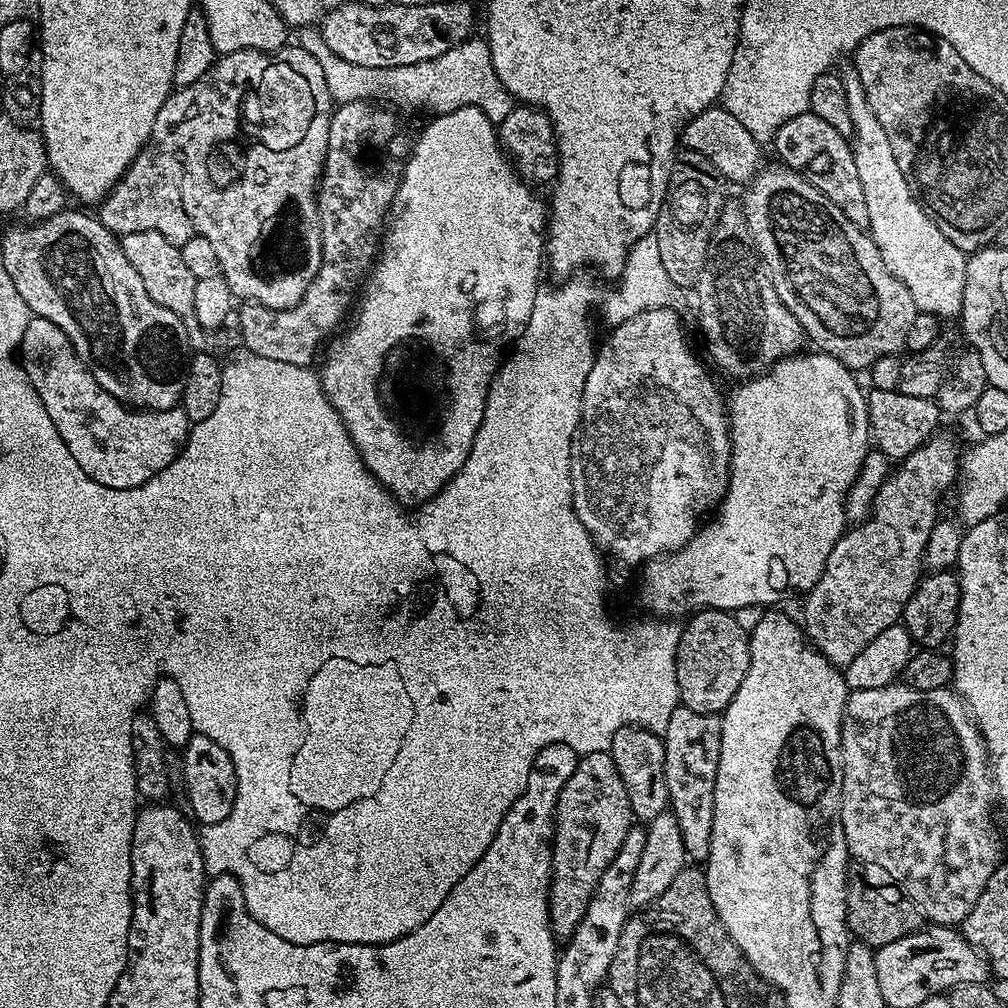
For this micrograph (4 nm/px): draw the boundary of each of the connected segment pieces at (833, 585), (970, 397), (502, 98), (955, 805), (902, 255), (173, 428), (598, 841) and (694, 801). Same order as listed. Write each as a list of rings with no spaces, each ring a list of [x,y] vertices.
[[[937,431],[925,444],[918,446],[918,450],[904,457],[889,471],[872,499],[872,511],[841,534],[834,550],[830,550],[826,558],[826,566],[818,582],[803,597],[804,635],[831,664],[841,670],[854,662],[858,654],[870,646],[870,641],[882,634],[882,630],[901,623],[906,602],[910,602],[916,585],[922,579],[924,551],[938,519],[936,503],[951,484],[953,487],[960,471],[961,445],[956,445],[955,438],[944,431]]]
[[[943,331],[924,351],[909,353],[901,361],[900,380],[897,391],[910,397],[933,399],[948,413],[973,409],[982,390],[988,386],[985,367],[971,345],[959,332]]]
[[[315,25],[297,29],[297,45],[312,54],[318,61],[318,70],[327,97],[337,105],[363,100],[365,102],[402,102],[408,106],[426,108],[433,115],[444,115],[466,106],[482,110],[495,125],[505,120],[516,106],[514,98],[502,86],[493,68],[487,41],[471,36],[426,62],[410,63],[408,66],[366,67],[356,66],[339,58],[327,46]]]
[[[903,682],[897,684],[880,684],[877,688],[861,686],[849,691],[844,721],[842,722],[842,794],[840,795],[840,821],[846,834],[848,854],[853,861],[861,860],[880,872],[885,872],[887,879],[895,884],[905,896],[909,896],[914,906],[925,921],[945,926],[959,926],[974,910],[974,902],[978,902],[978,894],[982,894],[982,886],[990,882],[990,874],[994,874],[997,864],[1001,863],[1000,835],[997,817],[994,815],[994,789],[992,774],[988,767],[988,747],[984,745],[984,735],[976,727],[963,700],[956,695],[951,687],[938,690],[914,690]]]
[[[848,66],[845,72],[839,73],[839,78],[842,86],[846,86],[846,106],[850,106],[854,163],[858,166],[862,190],[866,194],[866,206],[870,209],[867,231],[882,254],[882,262],[886,262],[886,270],[910,290],[917,312],[929,312],[941,318],[959,317],[964,305],[966,253],[938,230],[910,190],[902,170],[898,170],[894,146],[890,146],[882,122],[878,122],[870,102],[866,102],[866,90],[862,88],[862,78],[858,78],[858,70]]]
[[[32,316],[26,326],[26,334],[22,334],[22,342],[18,349],[19,359],[22,361],[24,372],[34,386],[38,398],[42,398],[42,406],[46,406],[46,414],[50,414],[50,422],[58,426],[58,434],[62,434],[62,442],[66,442],[66,450],[74,454],[74,462],[86,470],[94,482],[111,488],[133,488],[142,486],[154,474],[166,470],[170,462],[174,462],[184,447],[186,433],[190,428],[188,415],[179,407],[167,408],[161,412],[145,412],[129,408],[118,398],[114,398],[102,386],[98,386],[96,379],[88,373],[80,355],[74,350],[70,338],[41,316]]]
[[[611,751],[590,752],[576,761],[574,774],[558,794],[552,833],[552,883],[548,890],[548,911],[561,937],[567,938],[578,926],[602,870],[614,862],[614,854],[634,827],[626,786],[614,766]]]
[[[681,706],[674,710],[674,714],[670,714],[668,728],[662,733],[668,803],[678,822],[678,828],[682,830],[688,860],[692,862],[707,861],[710,854],[714,822],[714,782],[722,746],[720,721],[719,715],[698,714],[698,710]]]

